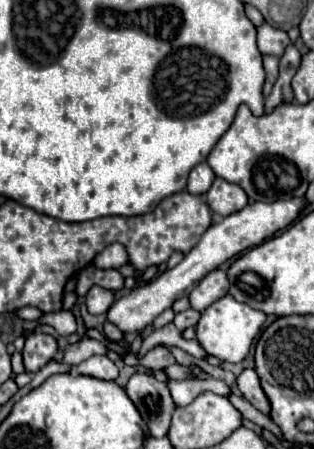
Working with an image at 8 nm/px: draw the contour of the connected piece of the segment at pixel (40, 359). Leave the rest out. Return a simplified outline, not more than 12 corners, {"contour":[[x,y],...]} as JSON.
{"contour":[[49,334],[27,336],[23,362],[27,372],[45,366],[57,354]]}

